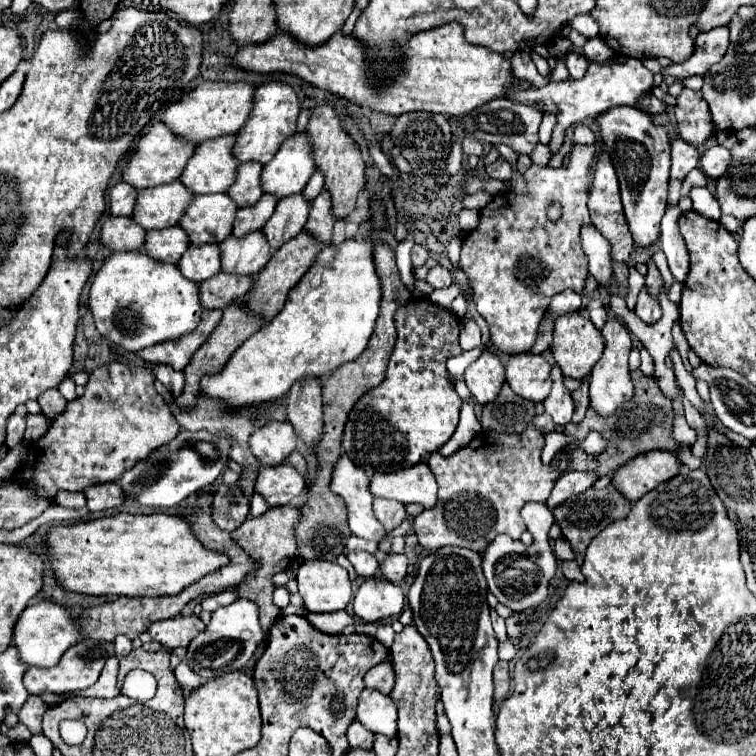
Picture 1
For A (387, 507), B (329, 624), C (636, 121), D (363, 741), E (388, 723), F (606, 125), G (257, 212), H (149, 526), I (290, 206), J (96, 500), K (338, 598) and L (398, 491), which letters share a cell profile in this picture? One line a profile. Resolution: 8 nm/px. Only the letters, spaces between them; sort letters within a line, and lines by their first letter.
A
B
C F
D
E
G
H
I
J
K
L

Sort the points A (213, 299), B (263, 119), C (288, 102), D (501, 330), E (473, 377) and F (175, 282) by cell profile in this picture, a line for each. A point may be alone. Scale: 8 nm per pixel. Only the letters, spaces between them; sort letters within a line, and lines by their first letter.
A
B C
D
E
F

